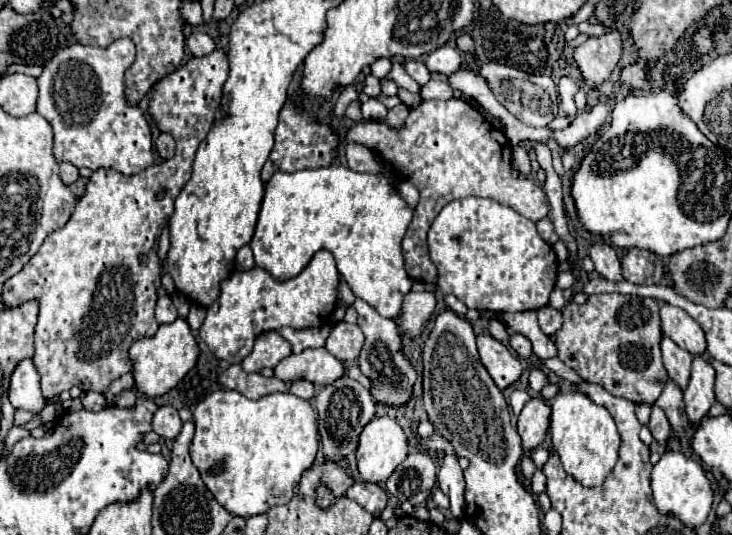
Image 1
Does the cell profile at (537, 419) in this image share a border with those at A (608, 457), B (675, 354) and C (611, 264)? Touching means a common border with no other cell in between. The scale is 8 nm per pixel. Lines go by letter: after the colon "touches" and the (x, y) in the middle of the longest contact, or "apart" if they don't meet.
A: touches (549, 417)
B: apart
C: apart

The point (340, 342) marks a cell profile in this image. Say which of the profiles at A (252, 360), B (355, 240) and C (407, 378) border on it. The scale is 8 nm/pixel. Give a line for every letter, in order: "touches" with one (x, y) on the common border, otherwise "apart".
A: apart
B: apart
C: touches (363, 340)

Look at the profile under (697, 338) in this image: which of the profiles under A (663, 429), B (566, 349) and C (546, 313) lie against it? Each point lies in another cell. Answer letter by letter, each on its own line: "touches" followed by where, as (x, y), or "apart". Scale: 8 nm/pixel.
A: apart
B: touches (660, 320)
C: apart

